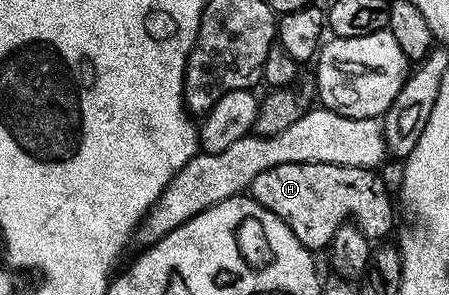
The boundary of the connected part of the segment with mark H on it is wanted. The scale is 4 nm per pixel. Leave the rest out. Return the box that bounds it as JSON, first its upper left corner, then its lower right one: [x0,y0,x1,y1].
[249,163,395,253]

